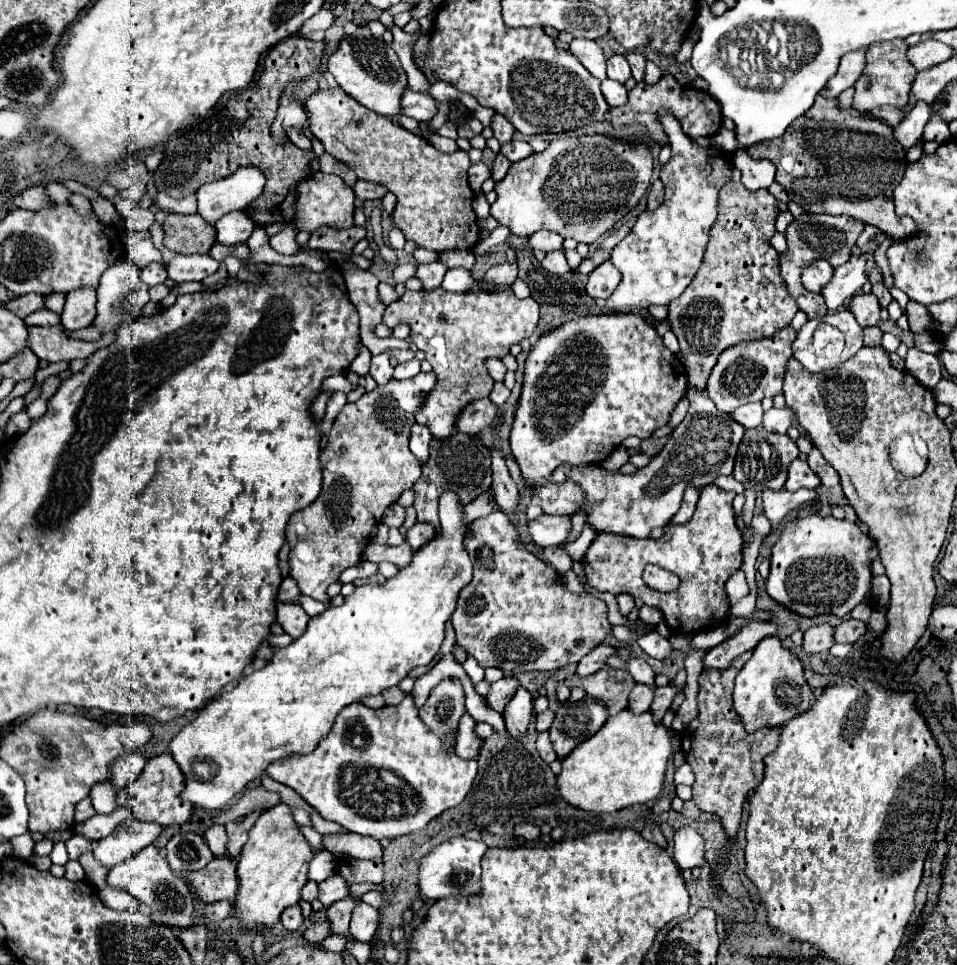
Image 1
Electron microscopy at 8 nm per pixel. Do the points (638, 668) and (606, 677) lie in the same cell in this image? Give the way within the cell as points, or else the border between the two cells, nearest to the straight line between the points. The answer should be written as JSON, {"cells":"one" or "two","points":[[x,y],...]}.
{"cells":"two","points":[[606,664],[609,665],[611,668],[623,669],[624,671],[626,671],[626,673],[631,674],[632,680],[634,680],[636,683]]}

